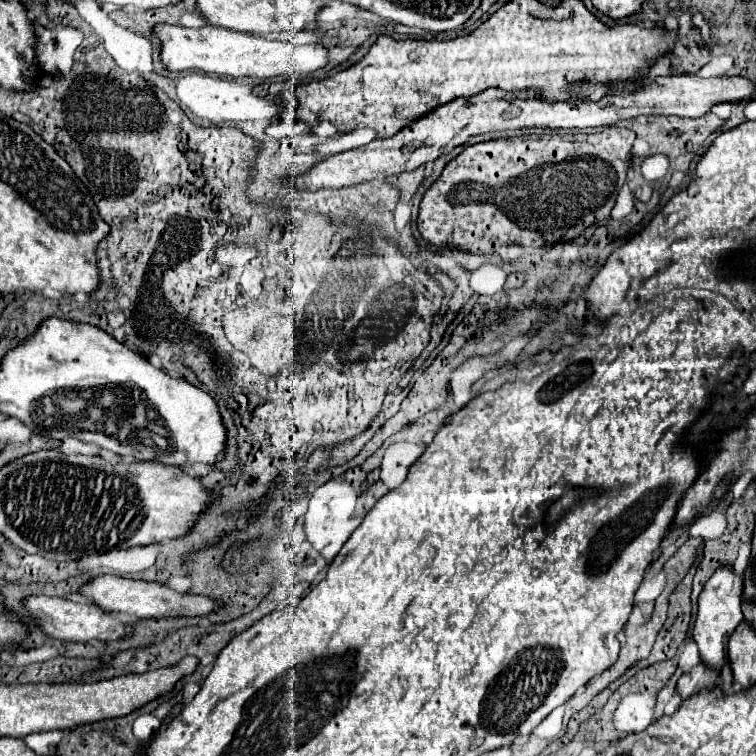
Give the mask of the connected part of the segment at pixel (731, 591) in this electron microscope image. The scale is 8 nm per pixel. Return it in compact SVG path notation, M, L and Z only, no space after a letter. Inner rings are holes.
M721 566L719 570L715 570L715 574L705 582L703 592L699 594L699 612L693 628L693 638L699 646L701 660L709 668L721 670L727 662L727 652L725 652L727 642L735 632L735 628L739 626L739 622L743 620L741 600L743 600L743 578L735 574L733 566Z

